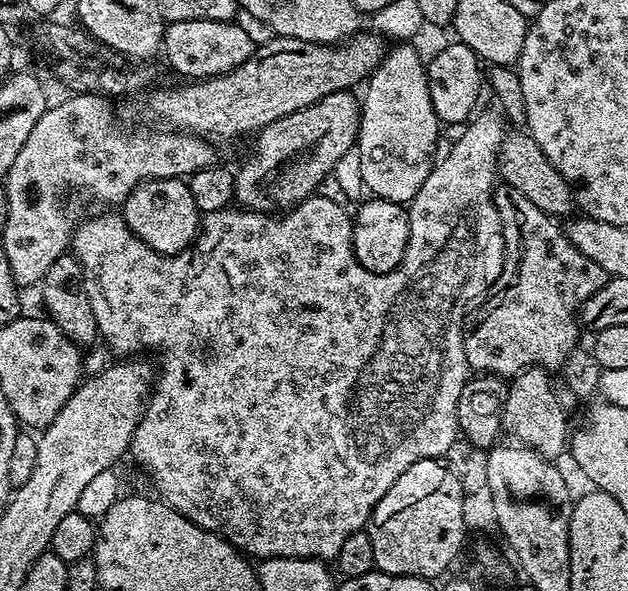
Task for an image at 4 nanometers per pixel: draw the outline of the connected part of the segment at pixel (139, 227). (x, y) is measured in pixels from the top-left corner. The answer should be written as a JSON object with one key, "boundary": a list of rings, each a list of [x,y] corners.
{"boundary":[[[183,178],[144,179],[123,201],[121,215],[129,230],[162,256],[175,256],[192,247],[201,228],[201,213],[193,202],[190,183]]]}

